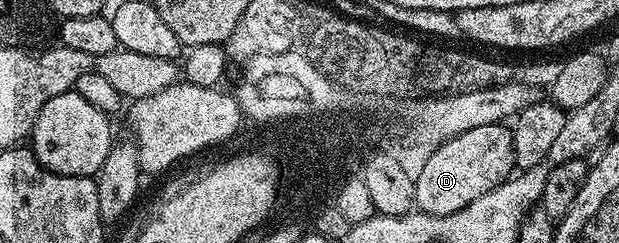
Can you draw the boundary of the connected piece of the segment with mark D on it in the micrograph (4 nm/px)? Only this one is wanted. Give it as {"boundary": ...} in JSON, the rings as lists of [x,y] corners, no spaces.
{"boundary":[[[505,123],[479,126],[465,130],[459,136],[453,136],[433,149],[435,152],[422,164],[422,169],[414,176],[414,202],[417,211],[427,212],[430,216],[447,216],[464,210],[468,202],[476,202],[488,190],[496,190],[505,180],[510,179],[515,171],[514,134]]]}

